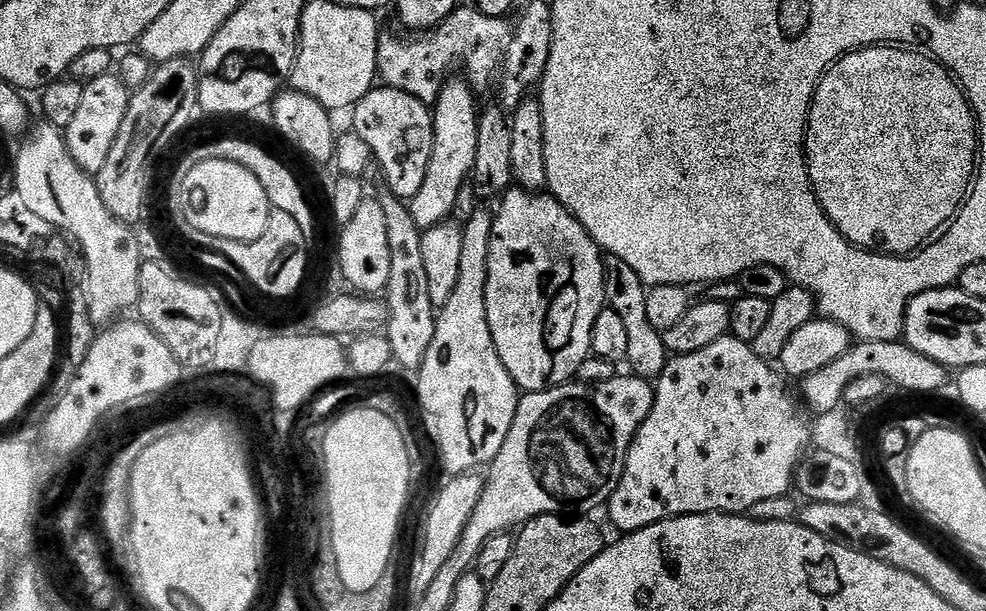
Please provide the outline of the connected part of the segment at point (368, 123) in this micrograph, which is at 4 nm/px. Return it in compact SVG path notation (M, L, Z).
M387 86L373 87L351 109L351 127L372 151L375 167L384 171L387 191L399 200L410 202L422 182L426 182L426 169L434 150L434 122L432 108L414 94L394 90Z

